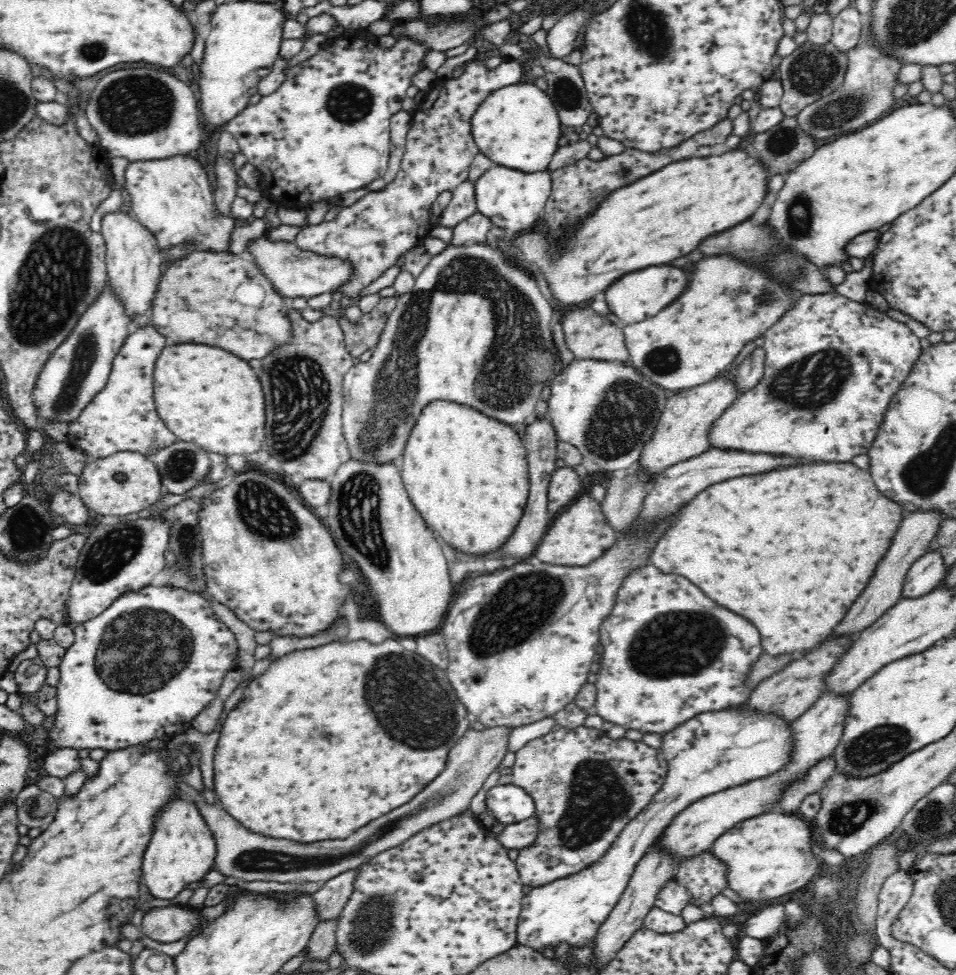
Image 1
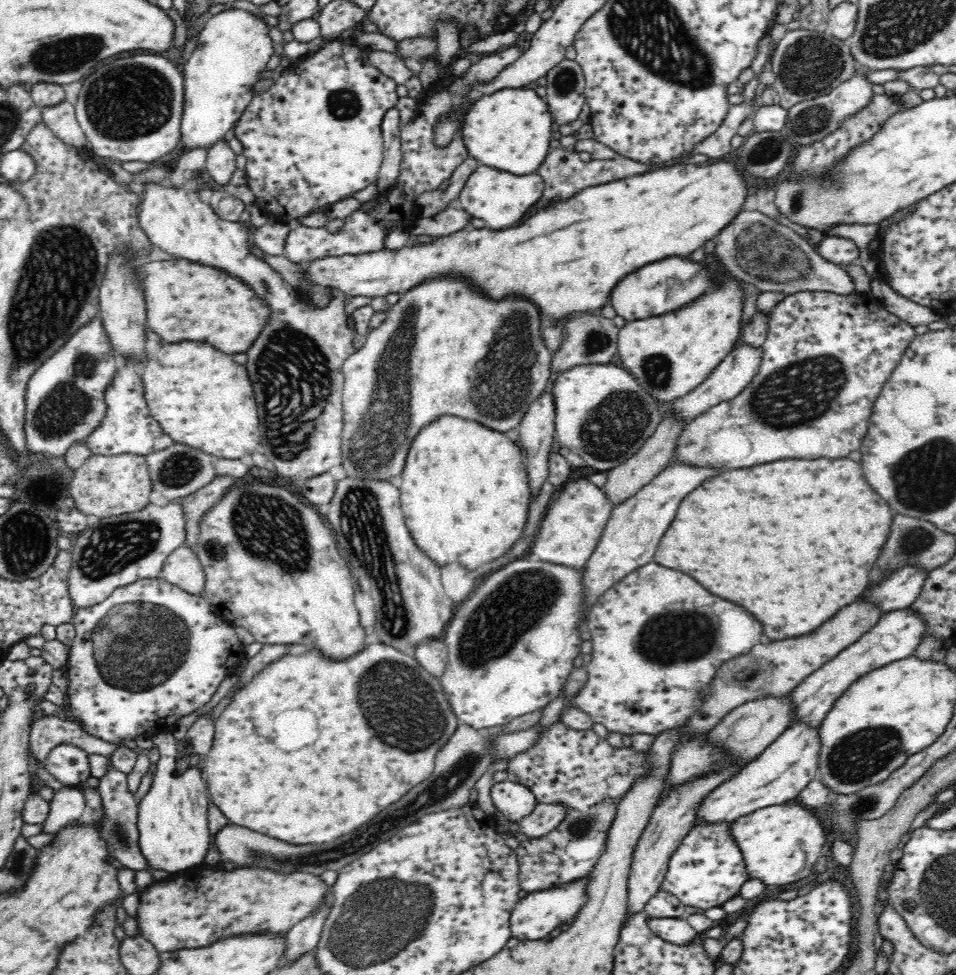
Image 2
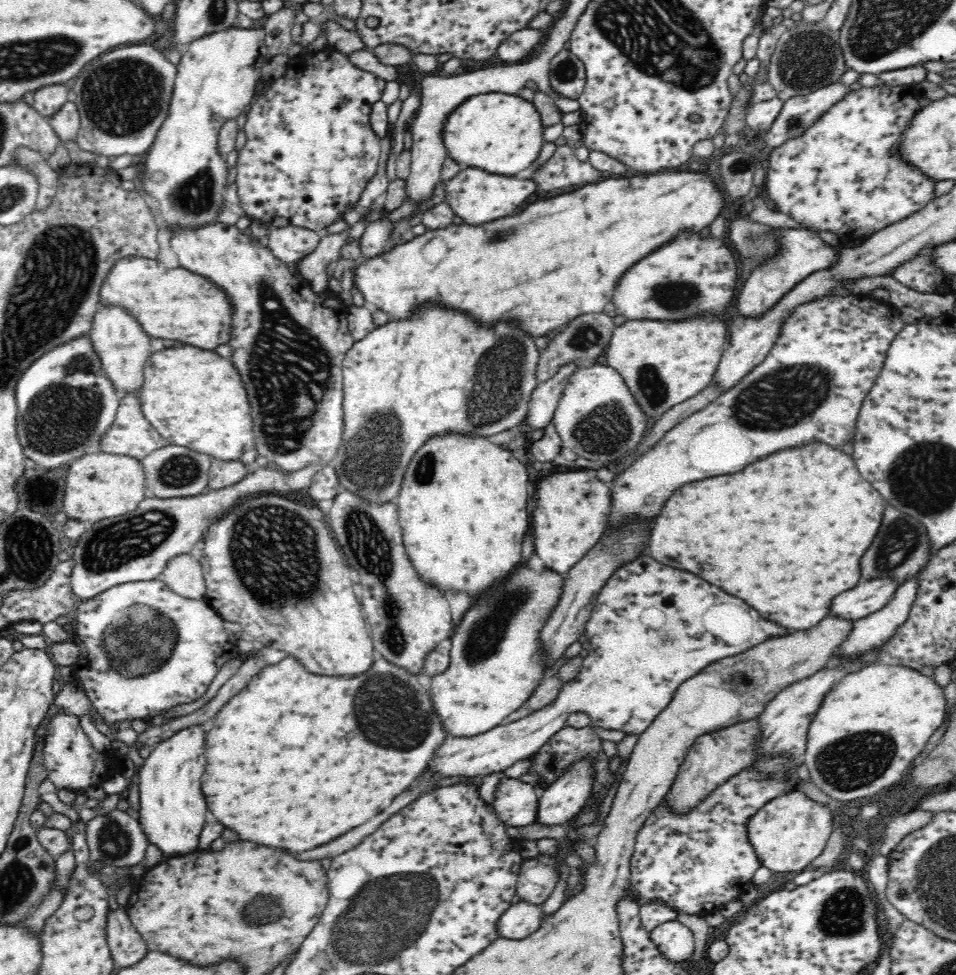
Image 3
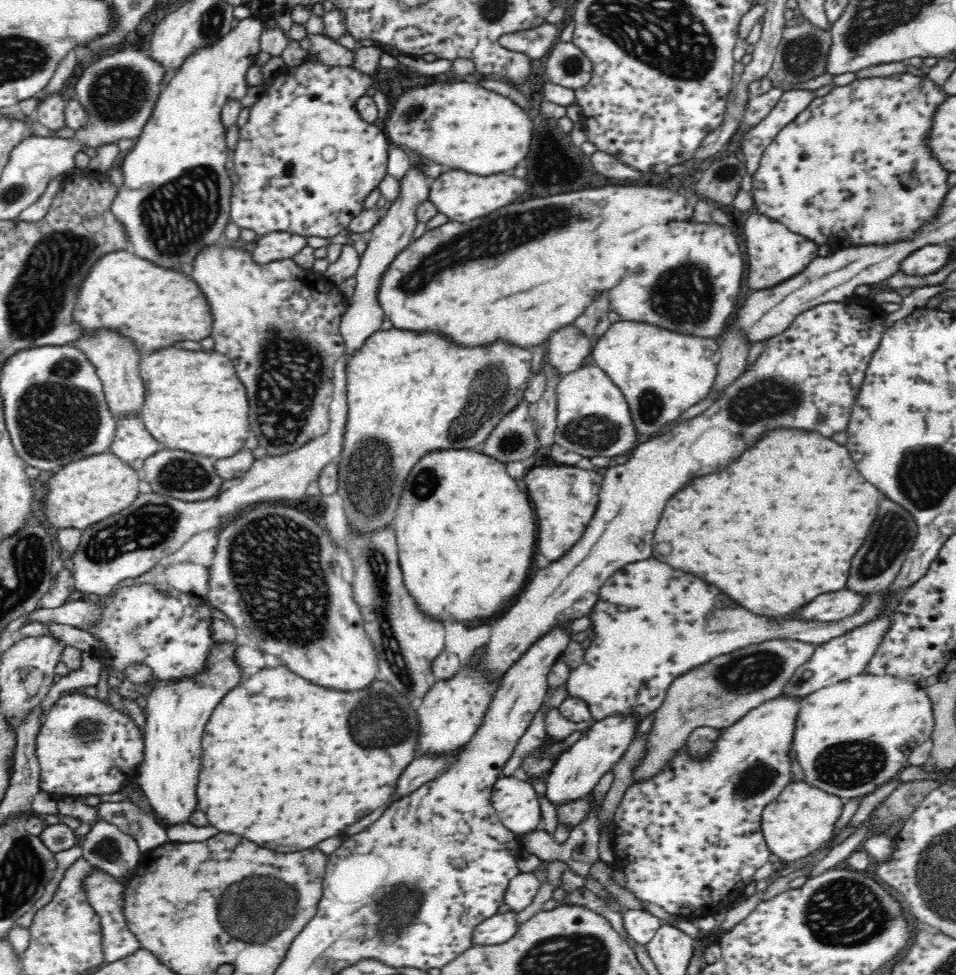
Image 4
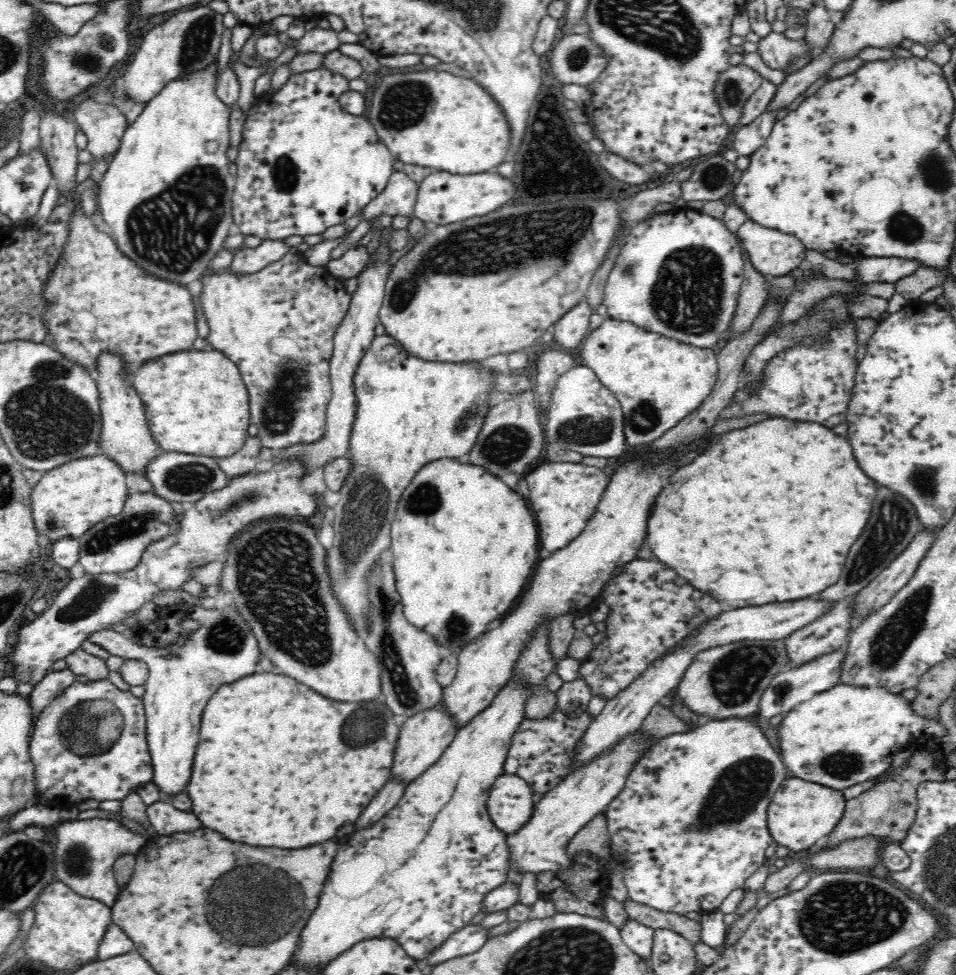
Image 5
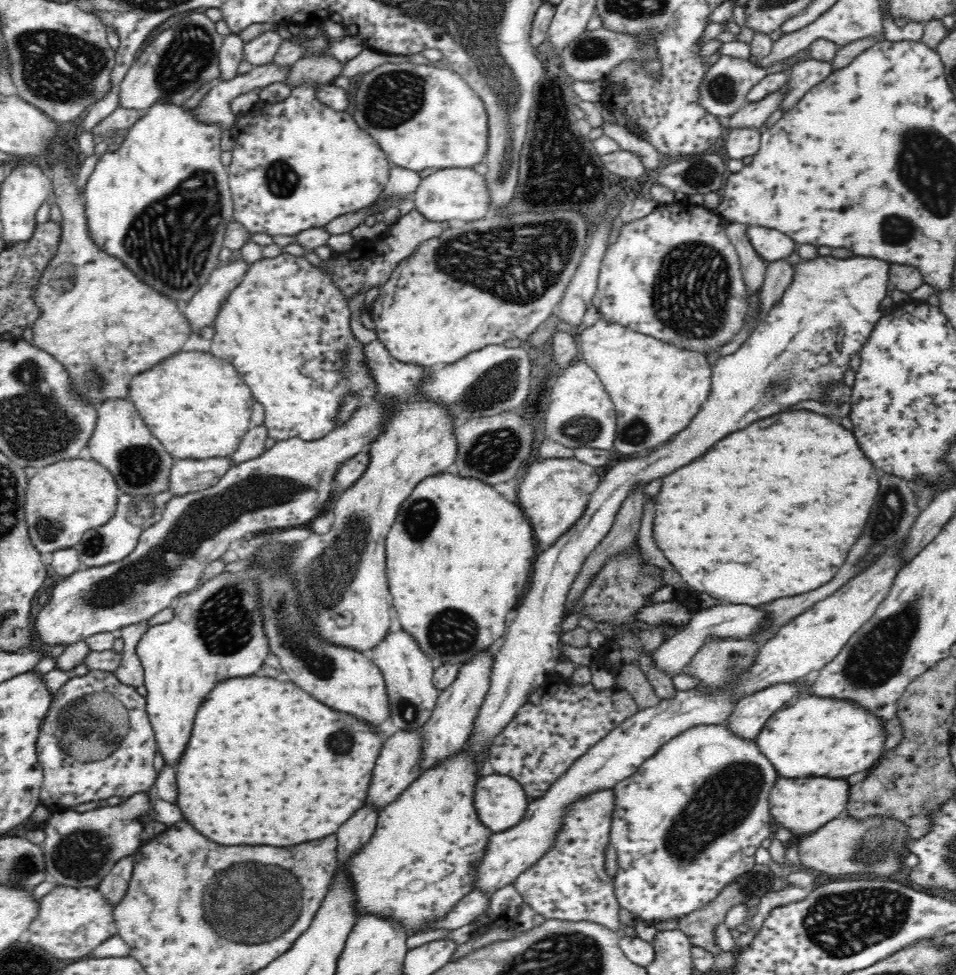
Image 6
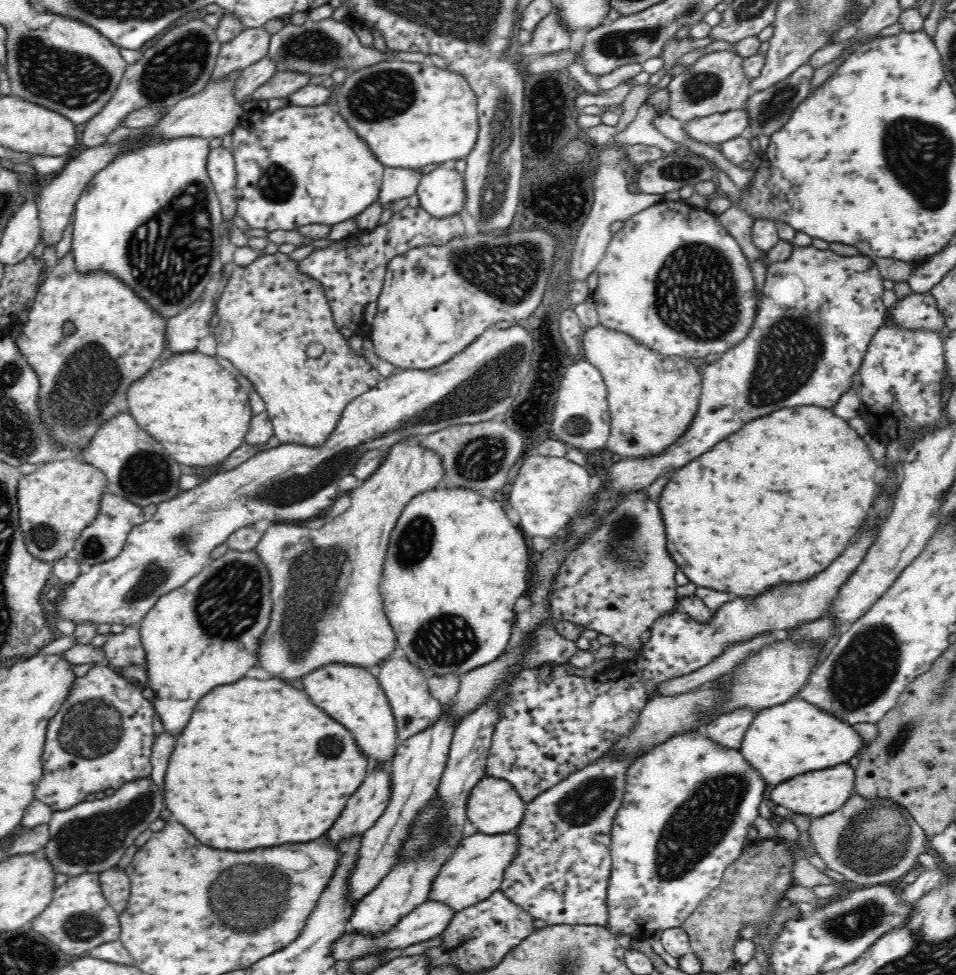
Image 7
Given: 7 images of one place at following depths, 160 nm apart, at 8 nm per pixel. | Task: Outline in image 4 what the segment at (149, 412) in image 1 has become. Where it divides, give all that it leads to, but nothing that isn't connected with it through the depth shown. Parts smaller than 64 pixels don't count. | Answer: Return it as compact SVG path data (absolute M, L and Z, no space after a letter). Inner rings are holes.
M126 414L115 420L115 436L108 449L139 473L144 460L163 448L148 432L140 415Z

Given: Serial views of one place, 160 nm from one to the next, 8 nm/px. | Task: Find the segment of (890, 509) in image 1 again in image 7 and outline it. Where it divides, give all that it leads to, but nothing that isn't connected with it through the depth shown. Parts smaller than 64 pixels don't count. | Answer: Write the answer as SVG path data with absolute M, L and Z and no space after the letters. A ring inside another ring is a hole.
M803 406L802 408L776 410L772 414L758 418L758 420L751 420L736 434L718 442L708 452L683 466L682 470L671 473L659 496L658 511L664 520L662 523L666 526L666 540L668 540L666 546L668 546L668 552L672 554L674 562L680 566L680 570L696 587L732 593L736 596L742 596L742 598L764 594L766 588L778 586L782 582L804 582L804 580L816 578L816 574L822 574L846 550L848 542L852 542L852 538L856 538L860 526L871 514L879 487L874 481L878 461L872 457L868 445L862 439L868 433L870 432L860 415L845 421L834 416L831 409L824 407Z

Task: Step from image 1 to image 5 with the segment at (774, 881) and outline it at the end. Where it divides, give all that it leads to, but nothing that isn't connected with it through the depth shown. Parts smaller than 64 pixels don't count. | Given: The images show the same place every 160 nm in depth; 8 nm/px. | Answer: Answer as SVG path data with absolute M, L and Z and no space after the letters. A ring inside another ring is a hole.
M790 775L770 799L767 808L768 831L773 842L786 847L789 852L809 849L831 834L844 814L845 804L842 791Z

